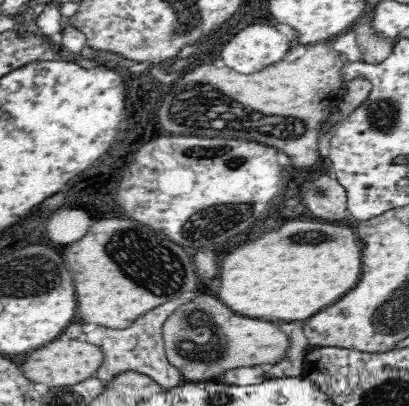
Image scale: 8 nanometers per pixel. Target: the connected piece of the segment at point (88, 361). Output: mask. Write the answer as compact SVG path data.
M84 339L53 341L45 347L40 347L37 351L31 351L29 355L25 355L27 359L21 365L22 373L25 373L25 377L30 379L33 384L42 383L49 388L76 385L86 381L101 367L103 355L101 355L99 347L95 347L91 343L83 343L83 341Z

